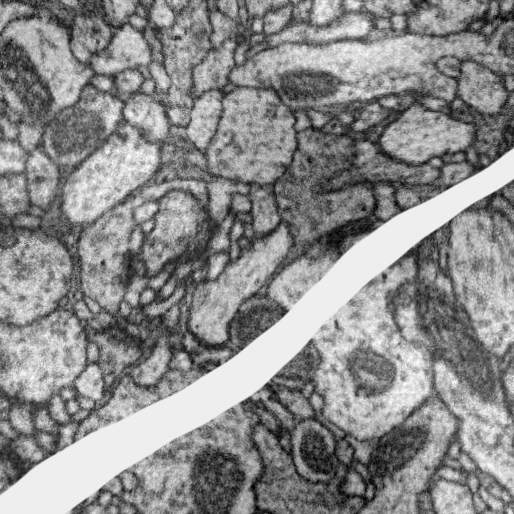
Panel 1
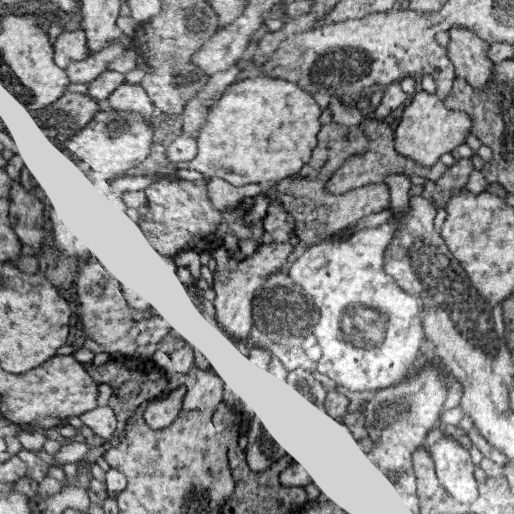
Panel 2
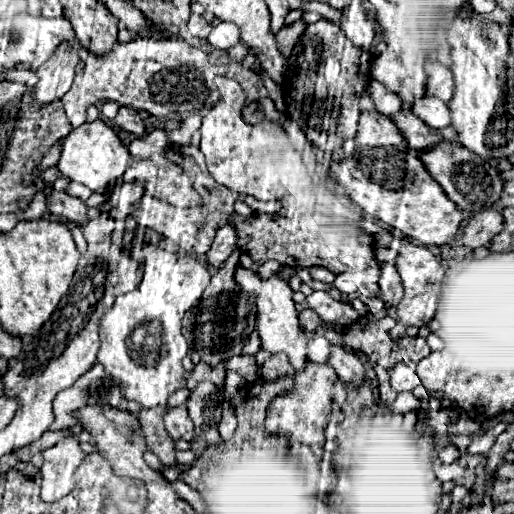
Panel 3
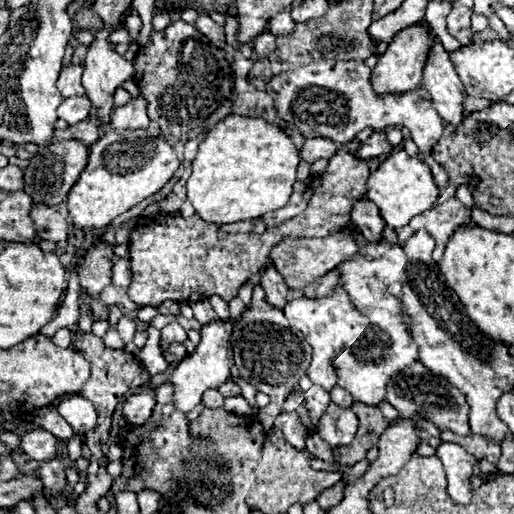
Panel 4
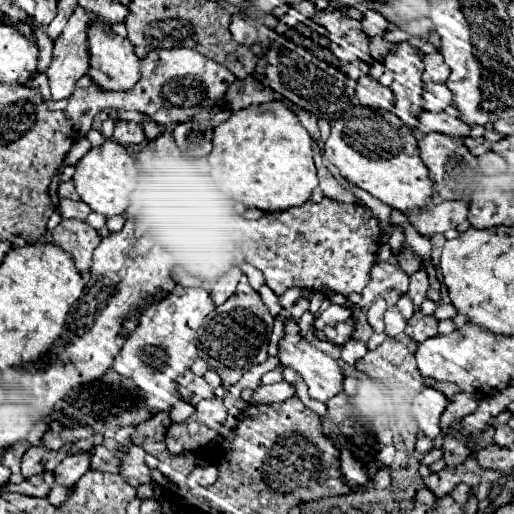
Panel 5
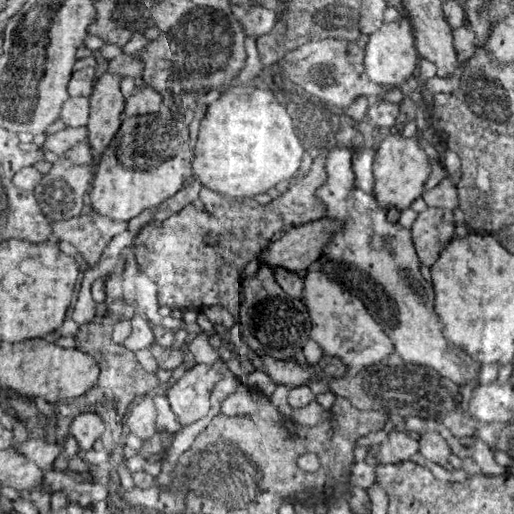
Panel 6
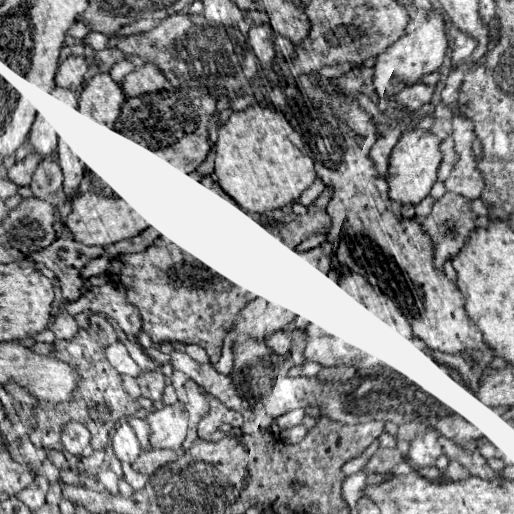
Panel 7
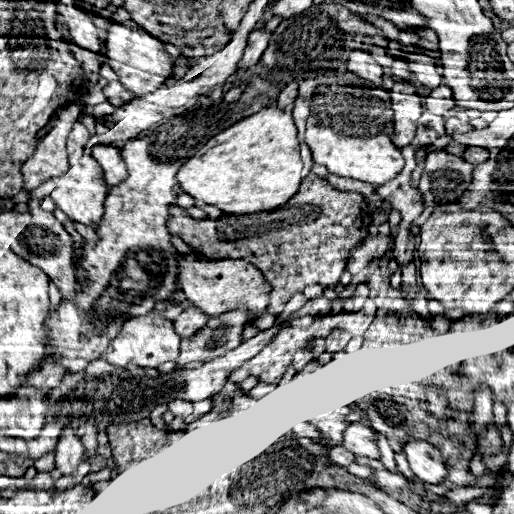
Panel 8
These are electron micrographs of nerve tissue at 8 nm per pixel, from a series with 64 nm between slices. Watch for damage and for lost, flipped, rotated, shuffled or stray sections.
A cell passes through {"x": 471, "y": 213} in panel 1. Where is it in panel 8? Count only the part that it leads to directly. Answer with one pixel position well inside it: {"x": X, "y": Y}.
{"x": 1, "y": 293}

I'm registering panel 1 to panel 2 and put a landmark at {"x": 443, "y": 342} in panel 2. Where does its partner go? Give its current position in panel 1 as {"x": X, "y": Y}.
{"x": 445, "y": 394}

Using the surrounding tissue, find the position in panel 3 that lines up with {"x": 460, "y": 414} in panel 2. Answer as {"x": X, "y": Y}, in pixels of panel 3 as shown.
{"x": 54, "y": 424}

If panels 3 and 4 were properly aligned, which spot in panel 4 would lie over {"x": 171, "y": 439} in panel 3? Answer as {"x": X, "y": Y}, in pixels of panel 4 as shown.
{"x": 349, "y": 439}

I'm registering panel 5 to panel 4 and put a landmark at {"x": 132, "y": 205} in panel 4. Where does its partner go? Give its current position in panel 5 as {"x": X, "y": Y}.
{"x": 372, "y": 192}

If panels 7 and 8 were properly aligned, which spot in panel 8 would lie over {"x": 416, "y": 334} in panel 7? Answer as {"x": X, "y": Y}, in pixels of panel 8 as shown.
{"x": 98, "y": 357}

